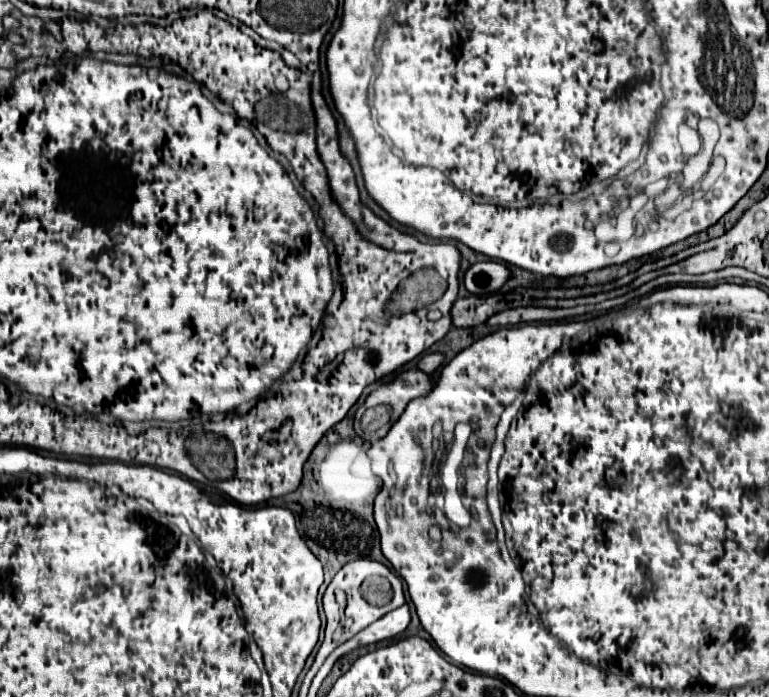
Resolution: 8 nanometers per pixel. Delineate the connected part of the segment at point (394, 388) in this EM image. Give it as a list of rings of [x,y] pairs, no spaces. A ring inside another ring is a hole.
[[[405,370],[401,372],[399,376],[395,376],[391,382],[387,384],[381,384],[379,388],[375,388],[365,400],[365,408],[369,406],[377,406],[381,402],[393,406],[393,414],[391,414],[391,422],[389,426],[403,414],[405,406],[413,400],[413,398],[419,398],[419,396],[425,396],[425,394],[431,394],[433,390],[433,382],[431,382],[431,376],[425,374],[423,370]]]

